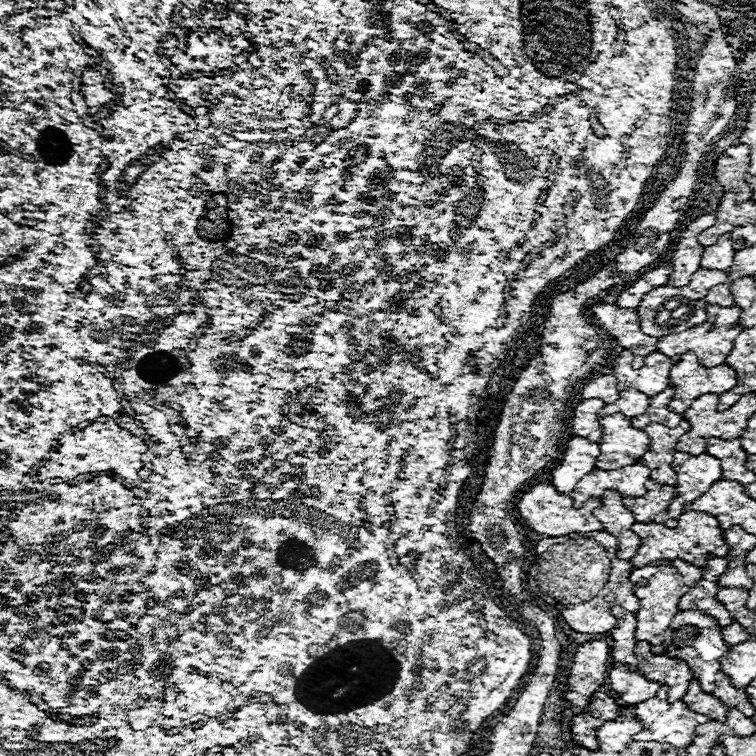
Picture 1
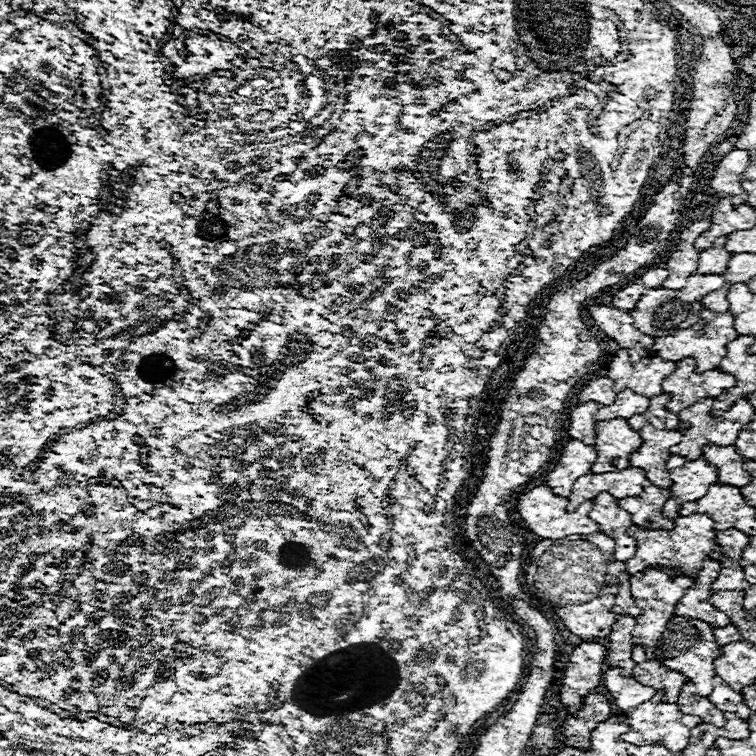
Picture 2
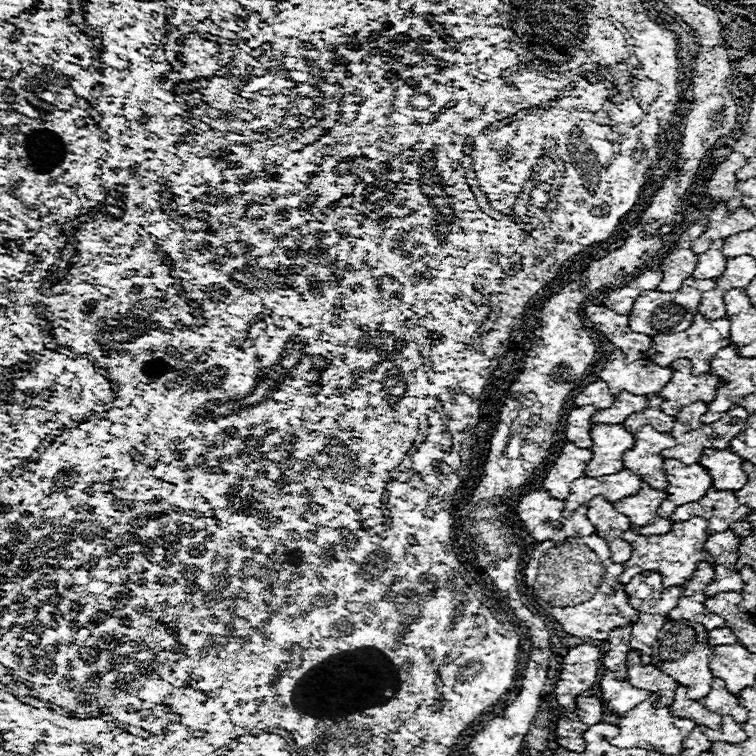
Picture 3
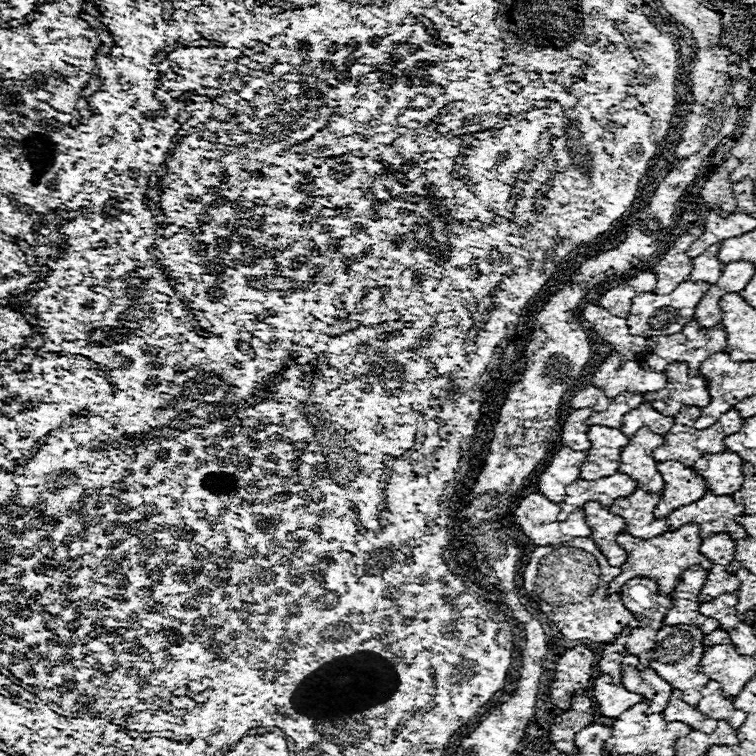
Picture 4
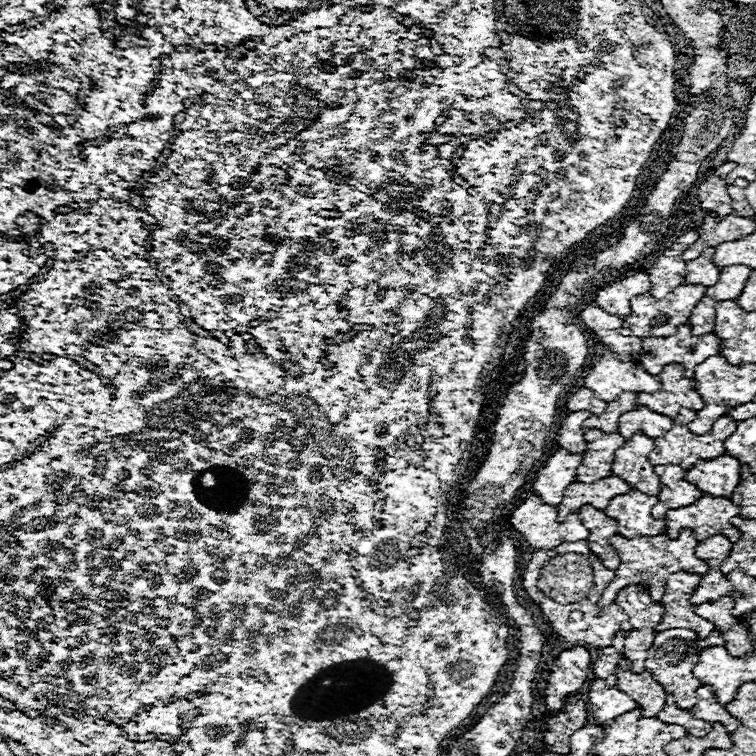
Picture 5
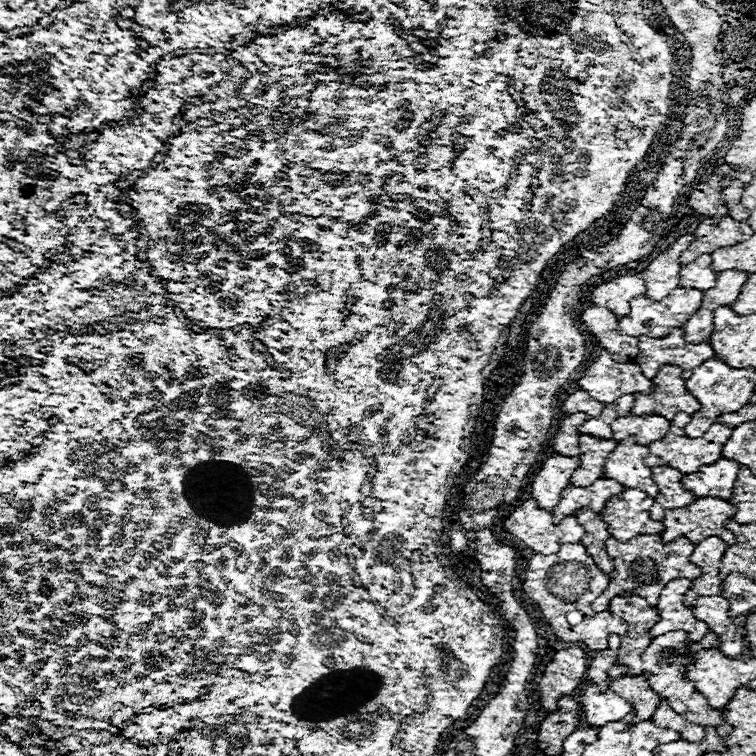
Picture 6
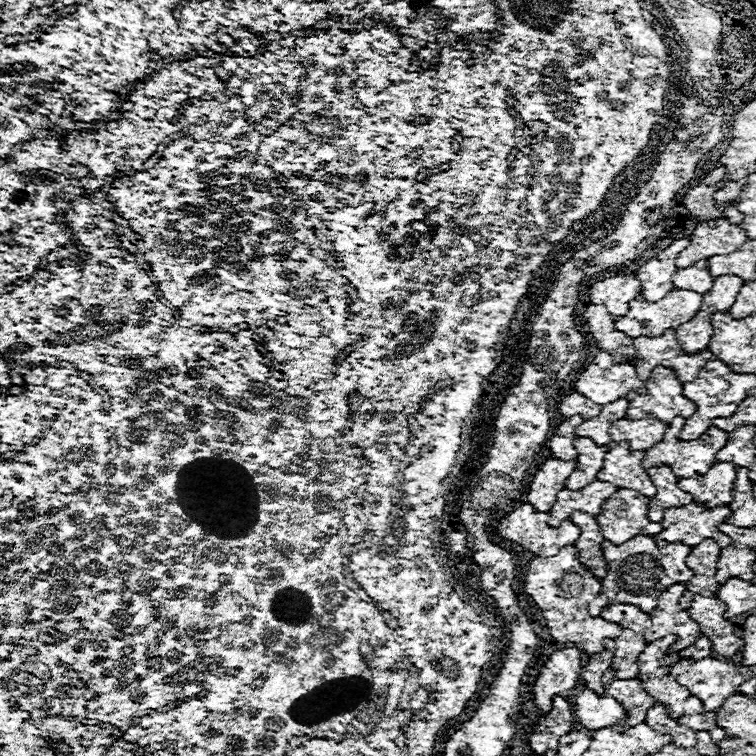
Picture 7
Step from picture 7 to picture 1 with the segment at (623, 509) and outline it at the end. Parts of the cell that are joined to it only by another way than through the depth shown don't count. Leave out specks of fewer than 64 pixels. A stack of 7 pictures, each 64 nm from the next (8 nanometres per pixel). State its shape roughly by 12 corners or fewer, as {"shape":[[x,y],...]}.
{"shape":[[648,480],[648,494],[624,498],[636,522],[676,526],[666,508],[676,498],[674,486]]}

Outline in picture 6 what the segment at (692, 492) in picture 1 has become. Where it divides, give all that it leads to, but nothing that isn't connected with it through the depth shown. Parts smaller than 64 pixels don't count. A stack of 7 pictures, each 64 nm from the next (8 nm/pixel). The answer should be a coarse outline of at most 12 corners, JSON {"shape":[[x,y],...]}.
{"shape":[[670,466],[652,468],[660,494],[650,508],[662,520],[668,508],[696,500],[682,488],[682,474]]}

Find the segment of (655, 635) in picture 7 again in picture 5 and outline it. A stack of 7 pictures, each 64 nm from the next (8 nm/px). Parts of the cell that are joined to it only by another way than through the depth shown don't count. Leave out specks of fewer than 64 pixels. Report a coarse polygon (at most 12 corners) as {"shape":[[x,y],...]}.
{"shape":[[688,600],[666,602],[656,632],[696,630],[706,638],[712,622],[694,614]]}

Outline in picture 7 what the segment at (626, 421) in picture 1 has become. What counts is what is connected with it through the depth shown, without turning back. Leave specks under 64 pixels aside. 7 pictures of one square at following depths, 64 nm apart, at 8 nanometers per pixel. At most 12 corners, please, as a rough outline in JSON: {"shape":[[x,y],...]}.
{"shape":[[576,438],[576,470],[564,482],[582,490],[596,480],[610,446],[596,446],[590,438]]}

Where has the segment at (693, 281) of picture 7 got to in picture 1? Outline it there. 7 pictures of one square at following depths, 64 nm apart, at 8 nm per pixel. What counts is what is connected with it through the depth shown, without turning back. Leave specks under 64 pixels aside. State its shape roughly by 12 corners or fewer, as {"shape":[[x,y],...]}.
{"shape":[[730,234],[704,248],[704,270],[726,270],[732,266],[734,250]]}

